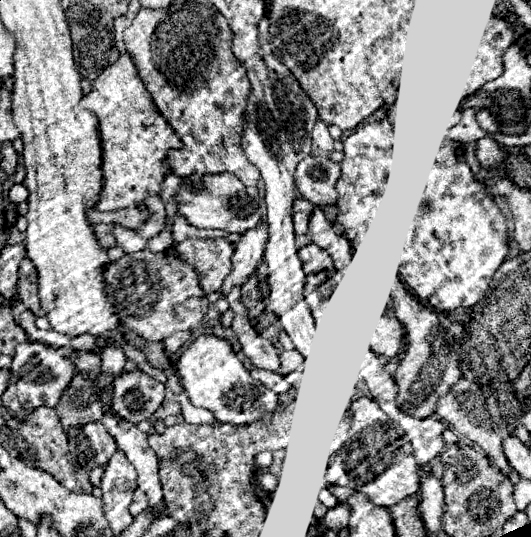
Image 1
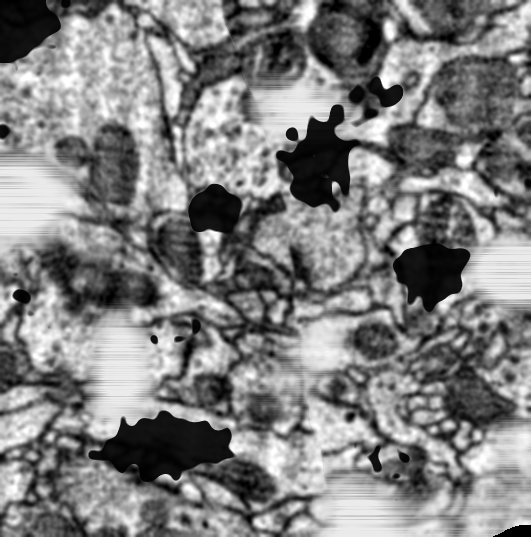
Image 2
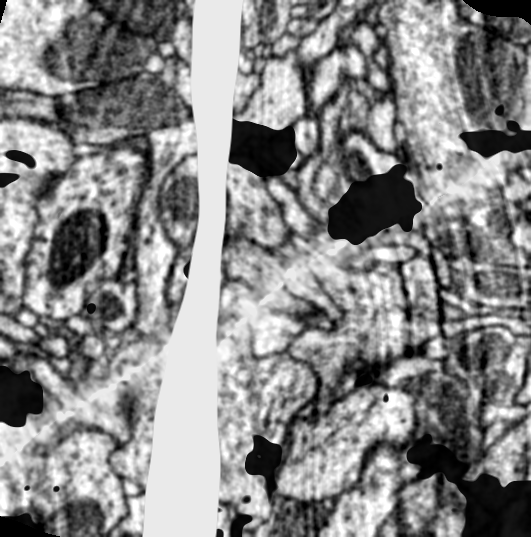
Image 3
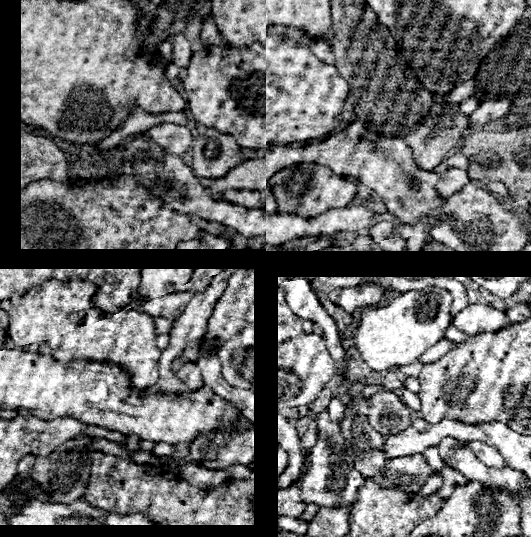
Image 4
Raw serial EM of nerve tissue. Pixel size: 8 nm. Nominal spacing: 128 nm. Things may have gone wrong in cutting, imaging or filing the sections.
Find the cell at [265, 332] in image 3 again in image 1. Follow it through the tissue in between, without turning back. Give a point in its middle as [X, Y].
[223, 203]

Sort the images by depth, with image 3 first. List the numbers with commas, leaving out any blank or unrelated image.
3, 4, 1, 2

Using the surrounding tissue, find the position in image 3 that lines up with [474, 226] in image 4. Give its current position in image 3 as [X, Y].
[316, 77]

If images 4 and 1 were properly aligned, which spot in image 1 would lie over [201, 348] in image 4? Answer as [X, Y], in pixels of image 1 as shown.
[143, 237]

